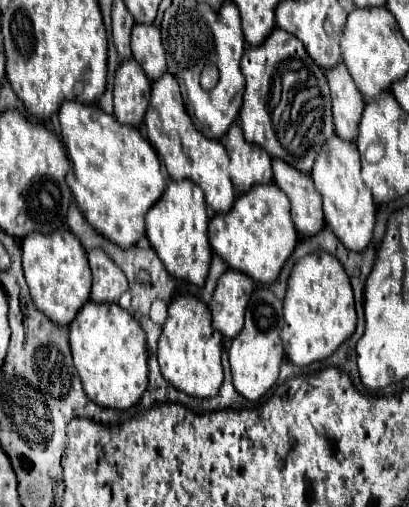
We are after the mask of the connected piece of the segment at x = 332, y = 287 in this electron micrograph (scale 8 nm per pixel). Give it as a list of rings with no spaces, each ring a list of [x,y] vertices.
[[[310,253],[294,263],[288,277],[288,289],[284,297],[284,329],[282,343],[288,359],[294,365],[310,365],[326,359],[334,349],[344,343],[356,329],[354,295],[344,273],[344,267],[330,253]]]

